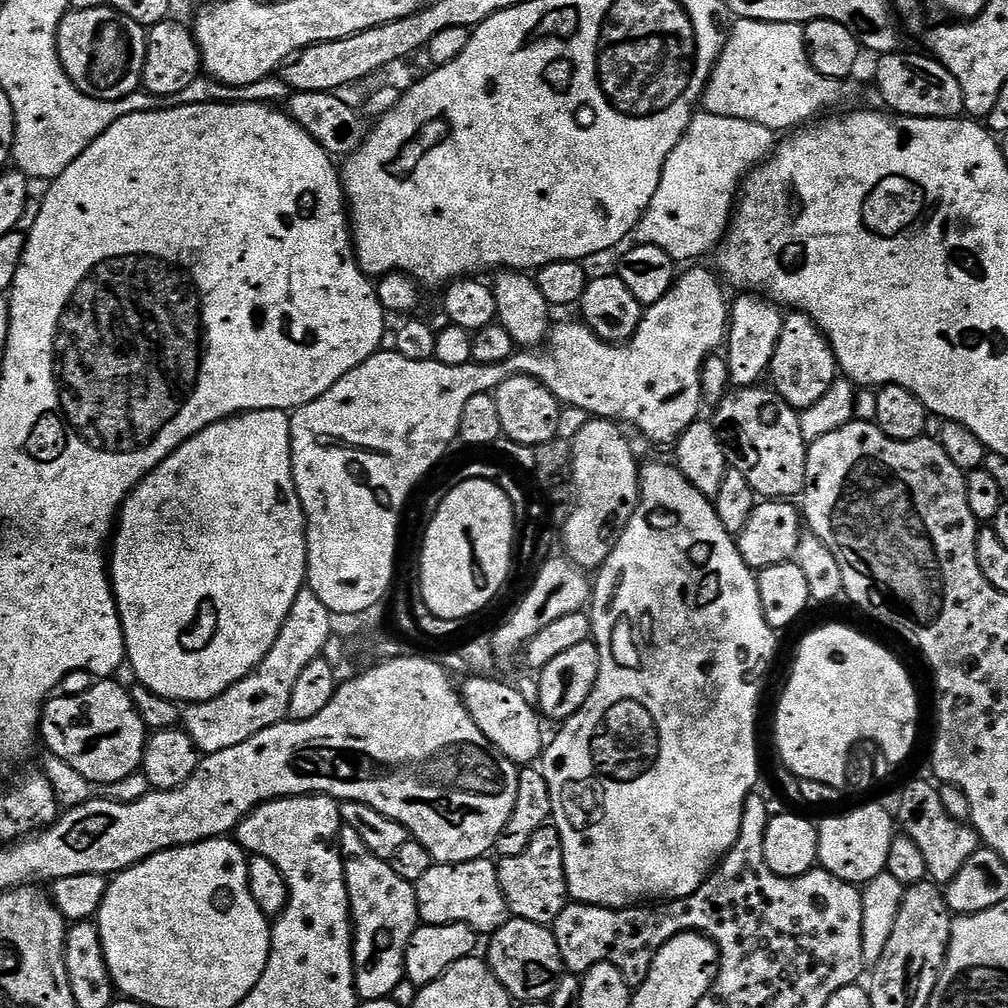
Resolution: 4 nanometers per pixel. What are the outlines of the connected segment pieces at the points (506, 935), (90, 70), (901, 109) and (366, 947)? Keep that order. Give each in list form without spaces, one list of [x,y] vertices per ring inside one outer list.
[[[509,918],[497,932],[491,933],[489,940],[492,941],[488,944],[486,963],[513,1001],[521,1000],[525,1005],[551,1001],[566,969],[556,936],[549,925]]]
[[[111,6],[98,10],[68,11],[56,35],[62,66],[82,94],[99,100],[120,100],[141,87],[148,33],[145,25],[123,16]]]
[[[897,50],[879,57],[876,64],[876,88],[880,96],[889,104],[891,111],[898,116],[913,116],[923,120],[951,120],[959,117],[964,112],[964,99],[962,98],[962,86],[958,86],[958,78],[946,70],[931,55],[911,56],[908,52]]]
[[[341,827],[338,843],[352,907],[352,964],[356,968],[356,995],[361,1001],[387,1000],[394,986],[406,978],[406,946],[421,923],[416,889],[394,874],[389,861],[370,854],[354,830]]]

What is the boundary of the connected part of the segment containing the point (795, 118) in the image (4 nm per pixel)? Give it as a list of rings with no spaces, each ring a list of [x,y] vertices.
[[[742,19],[735,23],[727,29],[724,49],[704,87],[703,111],[756,122],[784,134],[815,121],[823,108],[855,98],[851,79],[831,80],[814,70],[804,41],[804,25]]]

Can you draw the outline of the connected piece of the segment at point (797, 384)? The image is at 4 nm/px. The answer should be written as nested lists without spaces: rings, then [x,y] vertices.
[[[789,311],[784,316],[782,334],[774,350],[770,369],[771,387],[790,407],[803,410],[814,406],[826,390],[838,379],[836,355],[828,347],[828,340],[820,333],[820,328],[804,312]]]

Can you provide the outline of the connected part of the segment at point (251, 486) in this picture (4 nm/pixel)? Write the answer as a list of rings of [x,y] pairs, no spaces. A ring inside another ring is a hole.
[[[262,410],[242,412],[229,420],[219,420],[206,426],[194,438],[190,438],[176,452],[172,452],[145,480],[128,494],[120,505],[114,525],[114,539],[110,544],[110,579],[120,621],[124,631],[126,664],[137,676],[139,687],[149,688],[162,698],[175,700],[181,706],[206,702],[222,694],[234,682],[246,678],[266,658],[270,646],[278,638],[294,598],[305,587],[308,575],[308,533],[304,527],[304,512],[292,481],[292,443],[290,442],[290,419],[287,412]]]

